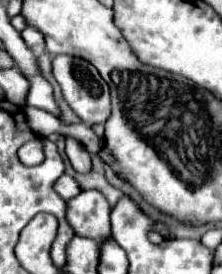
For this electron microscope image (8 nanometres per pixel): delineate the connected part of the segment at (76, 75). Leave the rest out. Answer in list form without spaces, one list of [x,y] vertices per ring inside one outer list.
[[[56,55],[52,59],[52,75],[58,81],[60,89],[62,89],[62,97],[64,101],[70,105],[70,109],[86,123],[86,125],[104,125],[110,111],[112,111],[112,103],[110,103],[110,91],[106,81],[100,77],[100,73],[96,71],[96,67],[92,63],[88,63],[86,59],[78,59],[78,57],[68,57],[68,55]]]

